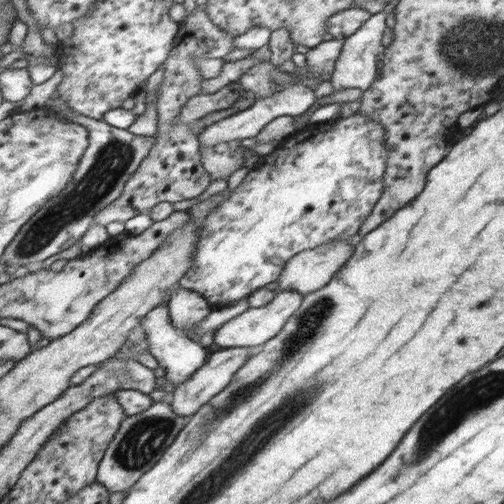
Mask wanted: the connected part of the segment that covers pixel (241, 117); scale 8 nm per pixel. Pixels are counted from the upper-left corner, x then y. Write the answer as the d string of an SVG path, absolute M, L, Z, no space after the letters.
M296 82L283 87L276 94L261 96L252 102L251 106L241 112L237 112L227 118L212 123L196 135L199 146L213 146L218 142L229 142L230 140L241 140L242 138L254 137L268 122L279 116L297 116L312 107L315 103L313 89Z

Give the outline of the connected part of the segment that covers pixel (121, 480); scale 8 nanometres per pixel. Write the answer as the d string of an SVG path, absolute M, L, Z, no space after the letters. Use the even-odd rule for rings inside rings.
M168 399L152 402L143 412L125 416L97 466L97 484L101 484L109 493L127 492L157 463L183 424L183 417L173 412Z

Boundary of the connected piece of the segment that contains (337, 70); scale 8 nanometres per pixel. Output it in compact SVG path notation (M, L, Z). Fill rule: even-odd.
M380 9L372 10L371 16L360 28L357 28L353 34L341 40L343 46L330 73L330 79L328 80L332 86L332 93L343 88L367 90L369 85L374 81L375 76L377 76L374 55L386 41L388 29L385 26L384 20L387 15Z

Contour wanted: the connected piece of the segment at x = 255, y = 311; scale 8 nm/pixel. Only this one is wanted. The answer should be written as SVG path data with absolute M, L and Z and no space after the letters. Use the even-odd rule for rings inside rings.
M276 291L275 297L270 302L261 307L249 307L239 316L228 320L225 324L216 328L212 336L212 342L215 346L219 346L222 349L237 347L258 349L260 345L267 343L269 339L272 339L283 330L283 326L287 320L299 310L301 302L303 302L303 294L299 294L297 291Z

